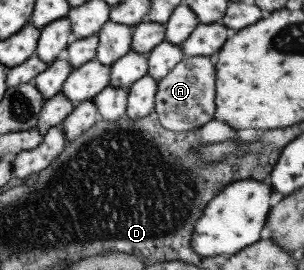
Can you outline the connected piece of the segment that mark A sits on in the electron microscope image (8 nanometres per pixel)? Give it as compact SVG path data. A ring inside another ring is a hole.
M184 56L165 76L156 80L154 112L163 128L173 132L192 131L213 118L214 98L214 58L211 56Z

